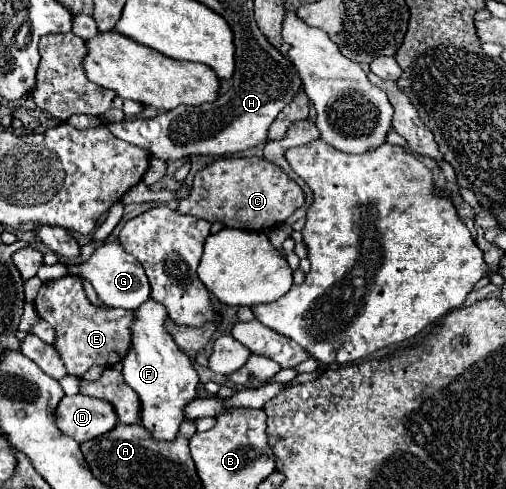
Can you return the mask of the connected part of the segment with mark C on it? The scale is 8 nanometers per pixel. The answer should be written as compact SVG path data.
M225 157L201 169L189 195L177 201L179 215L191 215L209 223L223 223L229 229L267 231L283 223L297 207L303 205L303 191L277 165L257 157Z

